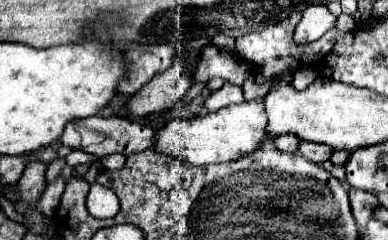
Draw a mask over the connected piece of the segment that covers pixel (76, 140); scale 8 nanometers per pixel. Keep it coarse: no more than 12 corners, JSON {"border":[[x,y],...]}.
{"border":[[72,123],[66,125],[60,141],[80,149],[80,135]]}

